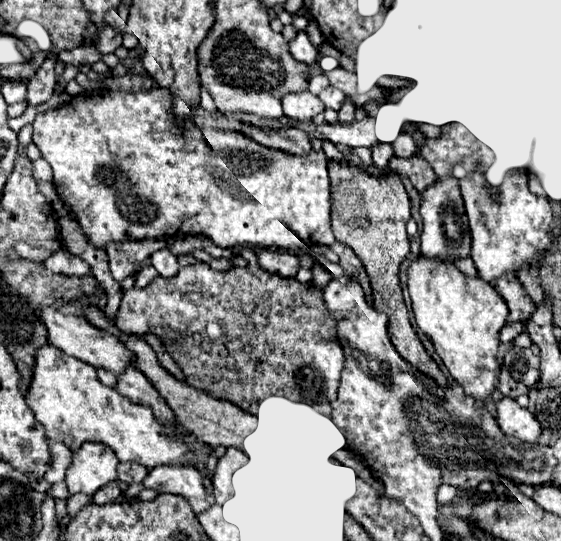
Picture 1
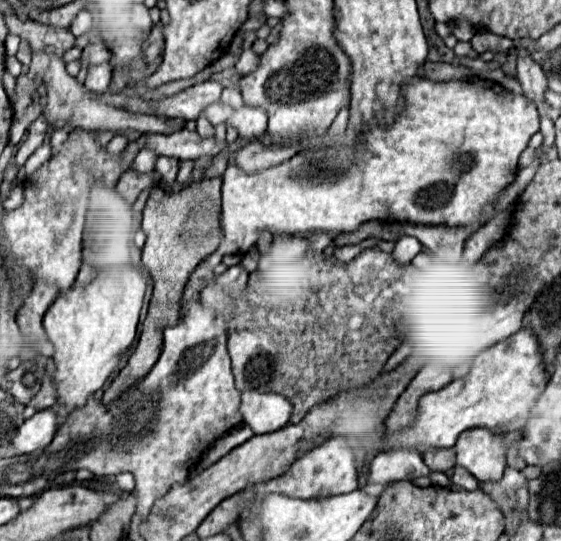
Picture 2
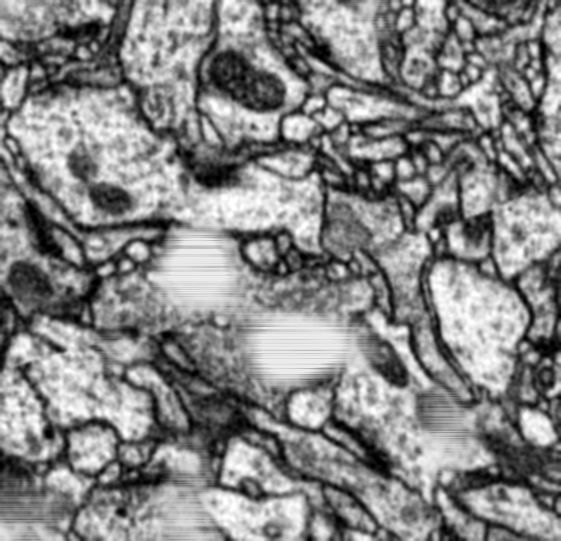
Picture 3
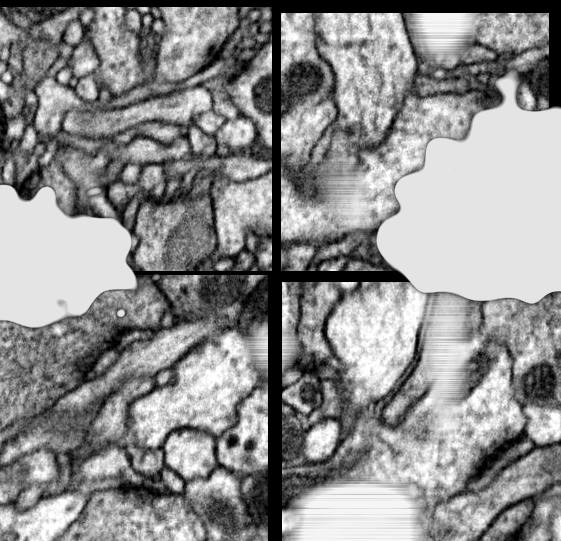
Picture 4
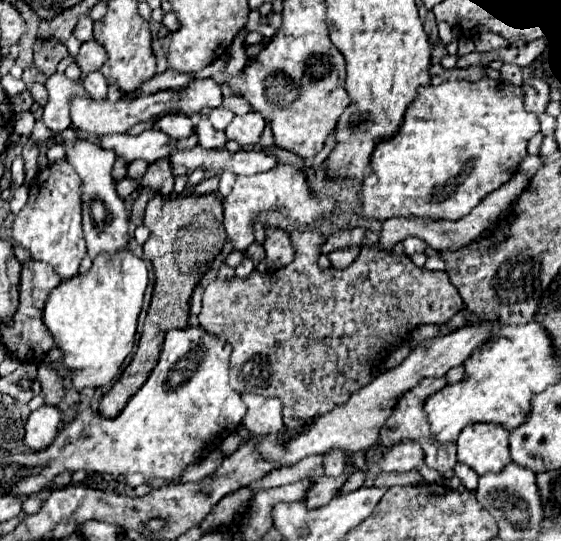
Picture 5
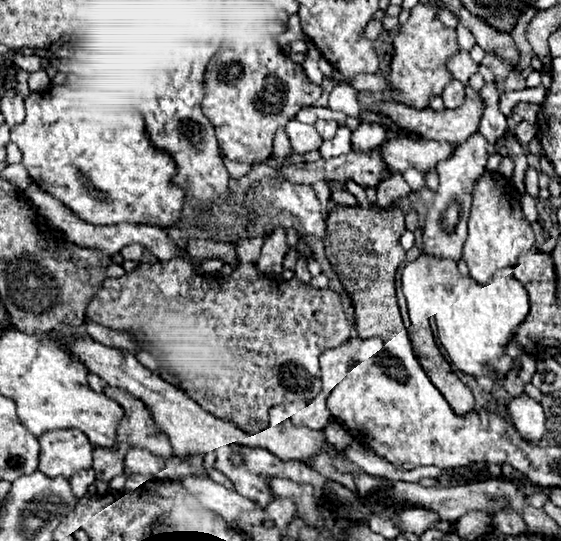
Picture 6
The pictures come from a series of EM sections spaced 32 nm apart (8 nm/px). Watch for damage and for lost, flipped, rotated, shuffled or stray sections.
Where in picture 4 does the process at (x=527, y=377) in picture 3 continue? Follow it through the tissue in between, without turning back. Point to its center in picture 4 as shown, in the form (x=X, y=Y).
(x=331, y=407)

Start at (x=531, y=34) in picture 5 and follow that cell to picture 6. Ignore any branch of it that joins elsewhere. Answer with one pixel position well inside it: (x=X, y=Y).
(x=28, y=8)

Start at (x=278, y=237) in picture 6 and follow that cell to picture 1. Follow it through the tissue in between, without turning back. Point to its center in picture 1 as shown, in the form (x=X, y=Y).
(x=284, y=264)

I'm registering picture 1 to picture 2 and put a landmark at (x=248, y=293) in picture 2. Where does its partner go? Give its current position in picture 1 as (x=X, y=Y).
(x=322, y=306)

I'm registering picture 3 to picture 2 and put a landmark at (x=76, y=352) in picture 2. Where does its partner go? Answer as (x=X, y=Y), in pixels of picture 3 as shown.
(x=498, y=348)

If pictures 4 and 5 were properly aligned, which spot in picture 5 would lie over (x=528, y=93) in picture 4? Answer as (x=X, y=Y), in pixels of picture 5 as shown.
(x=541, y=81)

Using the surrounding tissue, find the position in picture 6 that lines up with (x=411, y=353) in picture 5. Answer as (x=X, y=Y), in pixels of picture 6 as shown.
(x=138, y=360)

